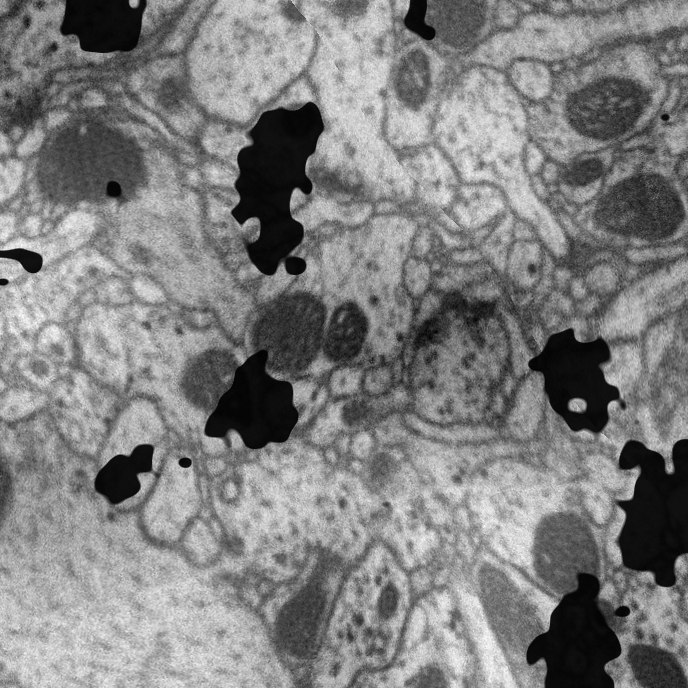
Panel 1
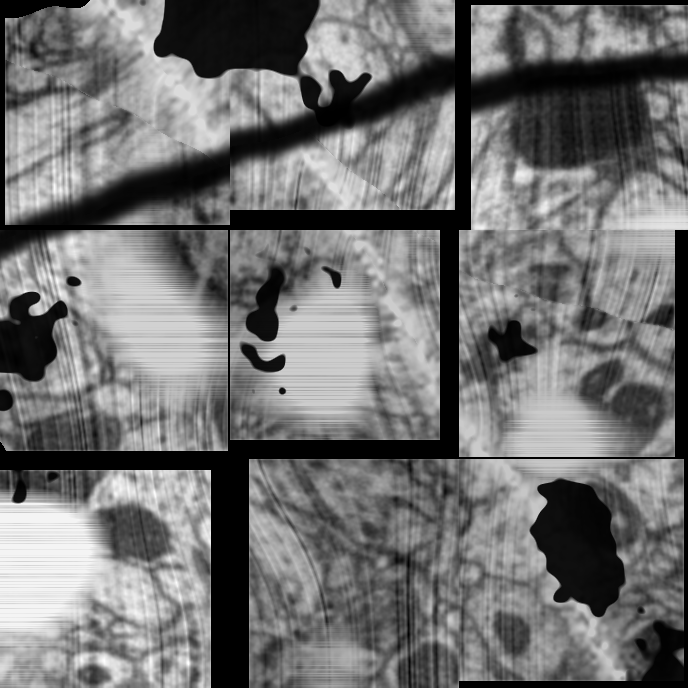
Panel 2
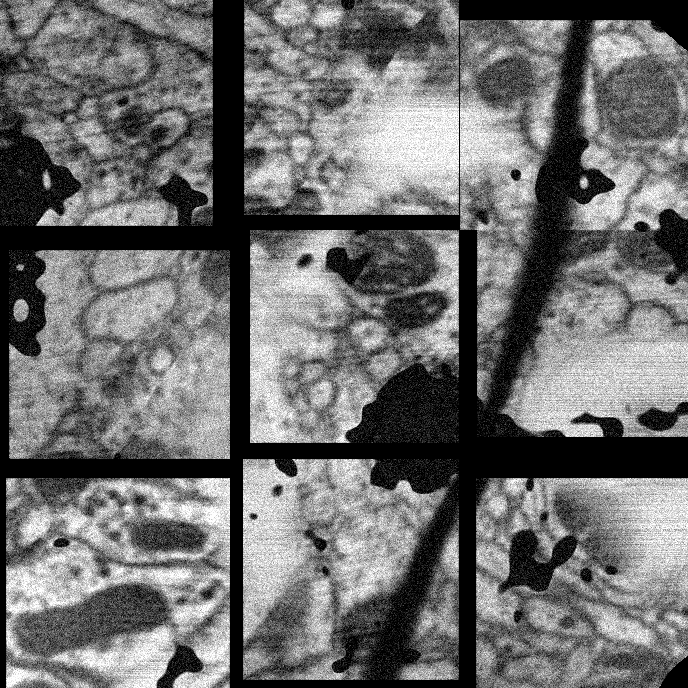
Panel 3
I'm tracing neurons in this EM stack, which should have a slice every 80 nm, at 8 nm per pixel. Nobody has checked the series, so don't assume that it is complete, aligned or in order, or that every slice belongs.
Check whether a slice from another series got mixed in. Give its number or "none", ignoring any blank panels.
none

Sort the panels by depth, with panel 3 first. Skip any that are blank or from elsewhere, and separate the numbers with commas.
3, 1, 2

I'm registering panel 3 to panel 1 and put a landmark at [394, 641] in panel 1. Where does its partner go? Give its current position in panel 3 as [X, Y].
[144, 557]

